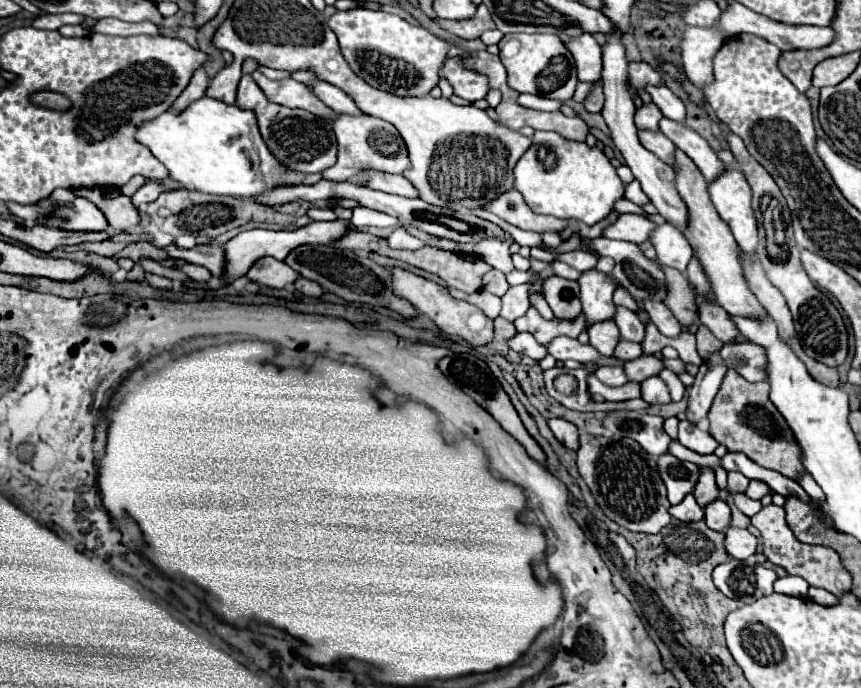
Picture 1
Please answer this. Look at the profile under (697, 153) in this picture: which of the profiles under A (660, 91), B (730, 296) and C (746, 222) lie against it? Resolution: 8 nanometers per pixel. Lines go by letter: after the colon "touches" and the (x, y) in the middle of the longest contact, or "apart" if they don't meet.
A: touches (673, 120)
B: touches (695, 164)
C: touches (717, 175)

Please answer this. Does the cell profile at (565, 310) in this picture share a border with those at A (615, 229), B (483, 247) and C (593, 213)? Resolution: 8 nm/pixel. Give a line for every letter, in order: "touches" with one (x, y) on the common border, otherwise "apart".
A: apart
B: apart
C: apart

